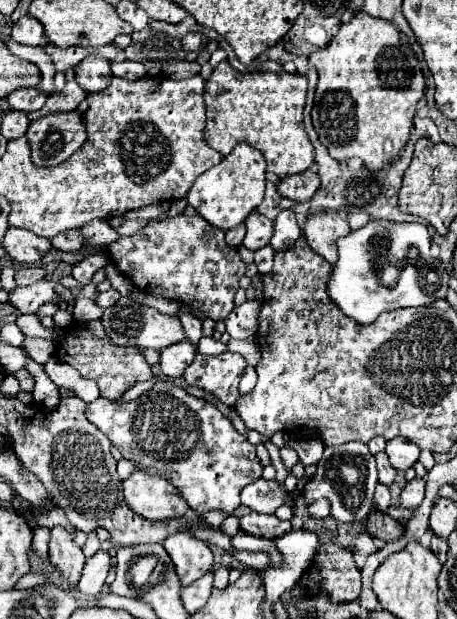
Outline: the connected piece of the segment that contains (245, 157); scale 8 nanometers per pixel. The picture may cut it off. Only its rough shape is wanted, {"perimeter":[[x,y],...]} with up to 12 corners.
{"perimeter":[[246,142],[196,178],[188,204],[230,230],[264,198],[264,154]]}

